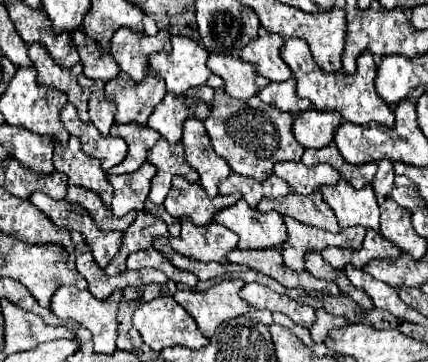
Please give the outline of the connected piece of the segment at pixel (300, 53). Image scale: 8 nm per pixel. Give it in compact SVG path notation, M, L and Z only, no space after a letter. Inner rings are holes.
M286 39L284 47L282 47L282 59L292 69L292 75L296 79L298 97L310 99L314 109L318 109L318 111L336 111L336 113L342 115L344 121L358 123L358 125L368 125L368 123L378 123L378 125L384 125L384 127L394 125L394 113L378 97L376 87L374 87L378 67L376 67L374 59L370 57L370 53L362 53L362 57L358 57L358 69L356 69L354 75L322 73L320 67L312 59L308 43L302 41L302 39Z

